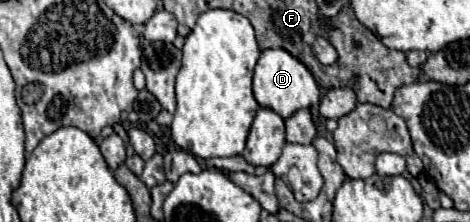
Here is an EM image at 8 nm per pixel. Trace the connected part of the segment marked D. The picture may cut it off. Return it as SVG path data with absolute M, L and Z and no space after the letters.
M281 48L261 52L261 58L259 58L259 62L255 66L255 74L253 74L253 94L255 94L255 100L259 102L259 106L271 108L283 120L293 116L297 110L319 104L319 98L321 98L319 86L317 86L315 78L311 76L311 72L297 58L293 58L289 52L285 52Z

